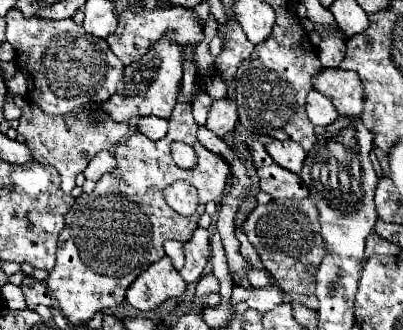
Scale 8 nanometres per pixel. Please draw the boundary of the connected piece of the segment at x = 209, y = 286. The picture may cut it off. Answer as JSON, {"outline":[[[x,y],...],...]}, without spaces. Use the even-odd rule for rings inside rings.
{"outline":[[[206,274],[206,276],[202,276],[202,280],[198,282],[196,288],[202,292],[202,298],[206,298],[208,294],[218,292],[218,280],[214,274]]]}

